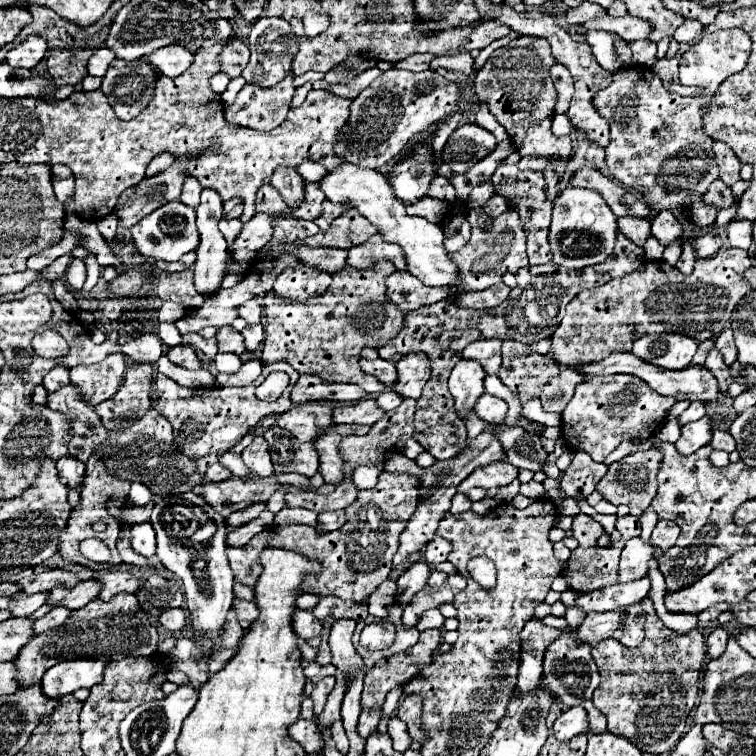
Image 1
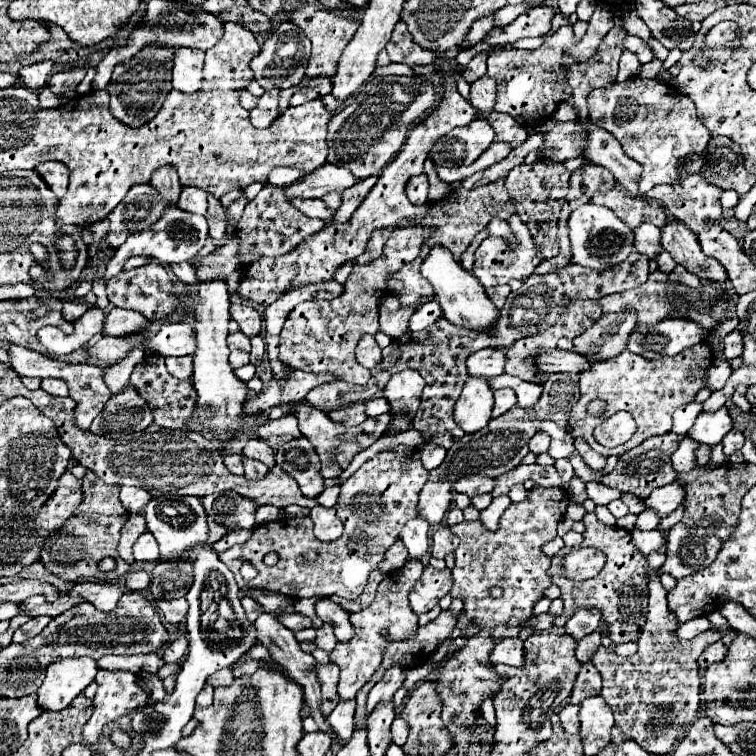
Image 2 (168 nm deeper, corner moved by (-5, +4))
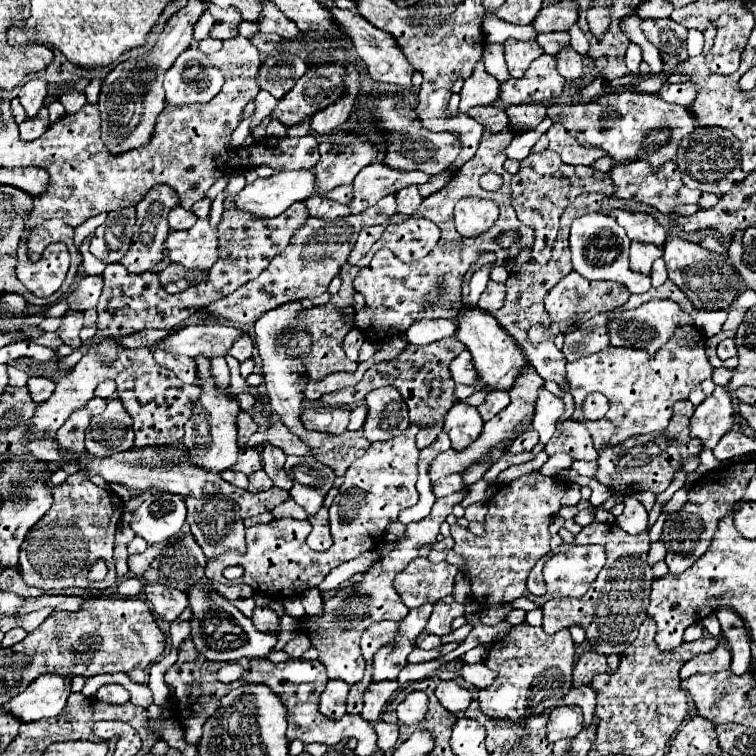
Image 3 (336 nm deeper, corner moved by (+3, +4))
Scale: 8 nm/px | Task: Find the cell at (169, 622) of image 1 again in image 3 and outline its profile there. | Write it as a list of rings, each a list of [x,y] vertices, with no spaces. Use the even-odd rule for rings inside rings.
[[[146,585],[144,595],[154,613],[164,621],[174,621],[188,607],[186,593],[178,589],[168,589],[164,585]]]

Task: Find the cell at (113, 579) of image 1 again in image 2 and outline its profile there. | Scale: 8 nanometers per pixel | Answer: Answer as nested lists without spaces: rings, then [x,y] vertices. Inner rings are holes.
[[[84,581],[84,583],[76,583],[70,591],[68,591],[70,597],[78,595],[82,597],[84,601],[92,603],[96,609],[100,611],[112,611],[116,607],[116,601],[118,597],[122,597],[122,589],[116,587],[116,585],[98,585],[98,583],[90,583],[90,581]]]

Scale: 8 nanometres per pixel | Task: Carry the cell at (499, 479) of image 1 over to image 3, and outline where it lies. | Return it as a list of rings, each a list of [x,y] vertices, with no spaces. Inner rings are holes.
[[[448,475],[442,477],[438,483],[434,483],[432,491],[436,497],[444,497],[444,495],[452,495],[452,493],[466,493],[470,487],[462,481],[462,475]]]

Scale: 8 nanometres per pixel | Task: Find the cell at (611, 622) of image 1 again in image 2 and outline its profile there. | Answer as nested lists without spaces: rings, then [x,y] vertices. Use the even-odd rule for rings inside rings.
[[[592,633],[590,637],[584,637],[578,641],[578,647],[576,647],[576,659],[580,663],[588,663],[592,659],[592,655],[596,653],[596,649],[600,647],[600,633]]]

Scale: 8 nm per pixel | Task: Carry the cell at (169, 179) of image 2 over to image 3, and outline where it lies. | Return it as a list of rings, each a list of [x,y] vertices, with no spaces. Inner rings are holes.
[[[154,185],[154,189],[150,189],[150,193],[146,193],[146,197],[136,205],[138,211],[136,211],[136,227],[134,227],[132,245],[126,253],[126,257],[122,257],[122,261],[120,261],[130,273],[152,271],[156,267],[156,263],[162,261],[162,257],[164,257],[162,243],[170,231],[168,213],[174,205],[178,205],[178,195],[168,185]]]

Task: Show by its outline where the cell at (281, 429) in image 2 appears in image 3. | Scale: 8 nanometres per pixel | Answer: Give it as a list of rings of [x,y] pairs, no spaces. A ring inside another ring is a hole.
[[[240,411],[238,413],[238,445],[242,447],[242,445],[246,445],[246,441],[258,431],[258,425],[256,425],[256,421],[250,417],[250,413],[246,413],[246,411]]]

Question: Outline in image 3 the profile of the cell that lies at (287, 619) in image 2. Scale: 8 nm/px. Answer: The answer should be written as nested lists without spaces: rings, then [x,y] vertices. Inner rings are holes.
[[[256,607],[252,621],[254,621],[256,629],[260,629],[264,633],[276,633],[280,629],[280,617],[270,607],[264,607],[264,609]]]

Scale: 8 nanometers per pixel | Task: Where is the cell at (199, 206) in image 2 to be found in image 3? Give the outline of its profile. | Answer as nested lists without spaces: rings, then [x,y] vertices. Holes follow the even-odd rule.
[[[176,205],[176,207],[168,213],[170,229],[190,229],[196,221],[198,221],[198,217],[194,217],[192,211],[182,209],[182,205]]]

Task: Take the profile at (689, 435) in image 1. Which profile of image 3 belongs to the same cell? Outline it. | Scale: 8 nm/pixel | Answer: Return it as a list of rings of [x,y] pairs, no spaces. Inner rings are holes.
[[[716,387],[690,417],[690,435],[698,437],[704,447],[714,449],[726,431],[734,425],[734,409],[730,393],[724,387]]]

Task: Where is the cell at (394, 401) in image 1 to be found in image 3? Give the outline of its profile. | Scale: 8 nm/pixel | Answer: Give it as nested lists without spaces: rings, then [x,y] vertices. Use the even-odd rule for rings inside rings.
[[[360,403],[358,407],[354,407],[354,409],[352,409],[350,423],[348,423],[348,429],[350,429],[350,431],[354,431],[354,429],[362,427],[362,425],[364,425],[364,419],[366,419],[366,407]]]

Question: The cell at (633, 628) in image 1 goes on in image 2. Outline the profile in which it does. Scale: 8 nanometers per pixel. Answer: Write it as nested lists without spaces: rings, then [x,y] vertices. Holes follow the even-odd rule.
[[[588,513],[584,517],[586,531],[583,533],[581,547],[596,547],[606,553],[606,567],[602,573],[598,573],[596,579],[590,581],[572,581],[563,575],[554,575],[554,569],[560,568],[562,555],[552,557],[551,567],[548,575],[552,583],[560,587],[562,595],[560,599],[564,601],[564,613],[562,617],[572,617],[578,609],[596,608],[606,611],[604,621],[608,623],[608,635],[614,645],[636,641],[638,633],[642,631],[642,625],[646,623],[646,613],[648,613],[648,561],[646,557],[636,549],[636,545],[630,539],[630,531],[622,527],[608,527],[596,519],[594,513]]]

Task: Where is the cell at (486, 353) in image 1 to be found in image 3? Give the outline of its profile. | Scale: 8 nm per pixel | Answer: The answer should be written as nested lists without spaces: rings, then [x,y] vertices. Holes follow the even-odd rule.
[[[464,349],[452,363],[450,363],[450,373],[456,383],[472,385],[478,381],[478,371],[474,369],[474,361],[470,357],[470,351]]]

